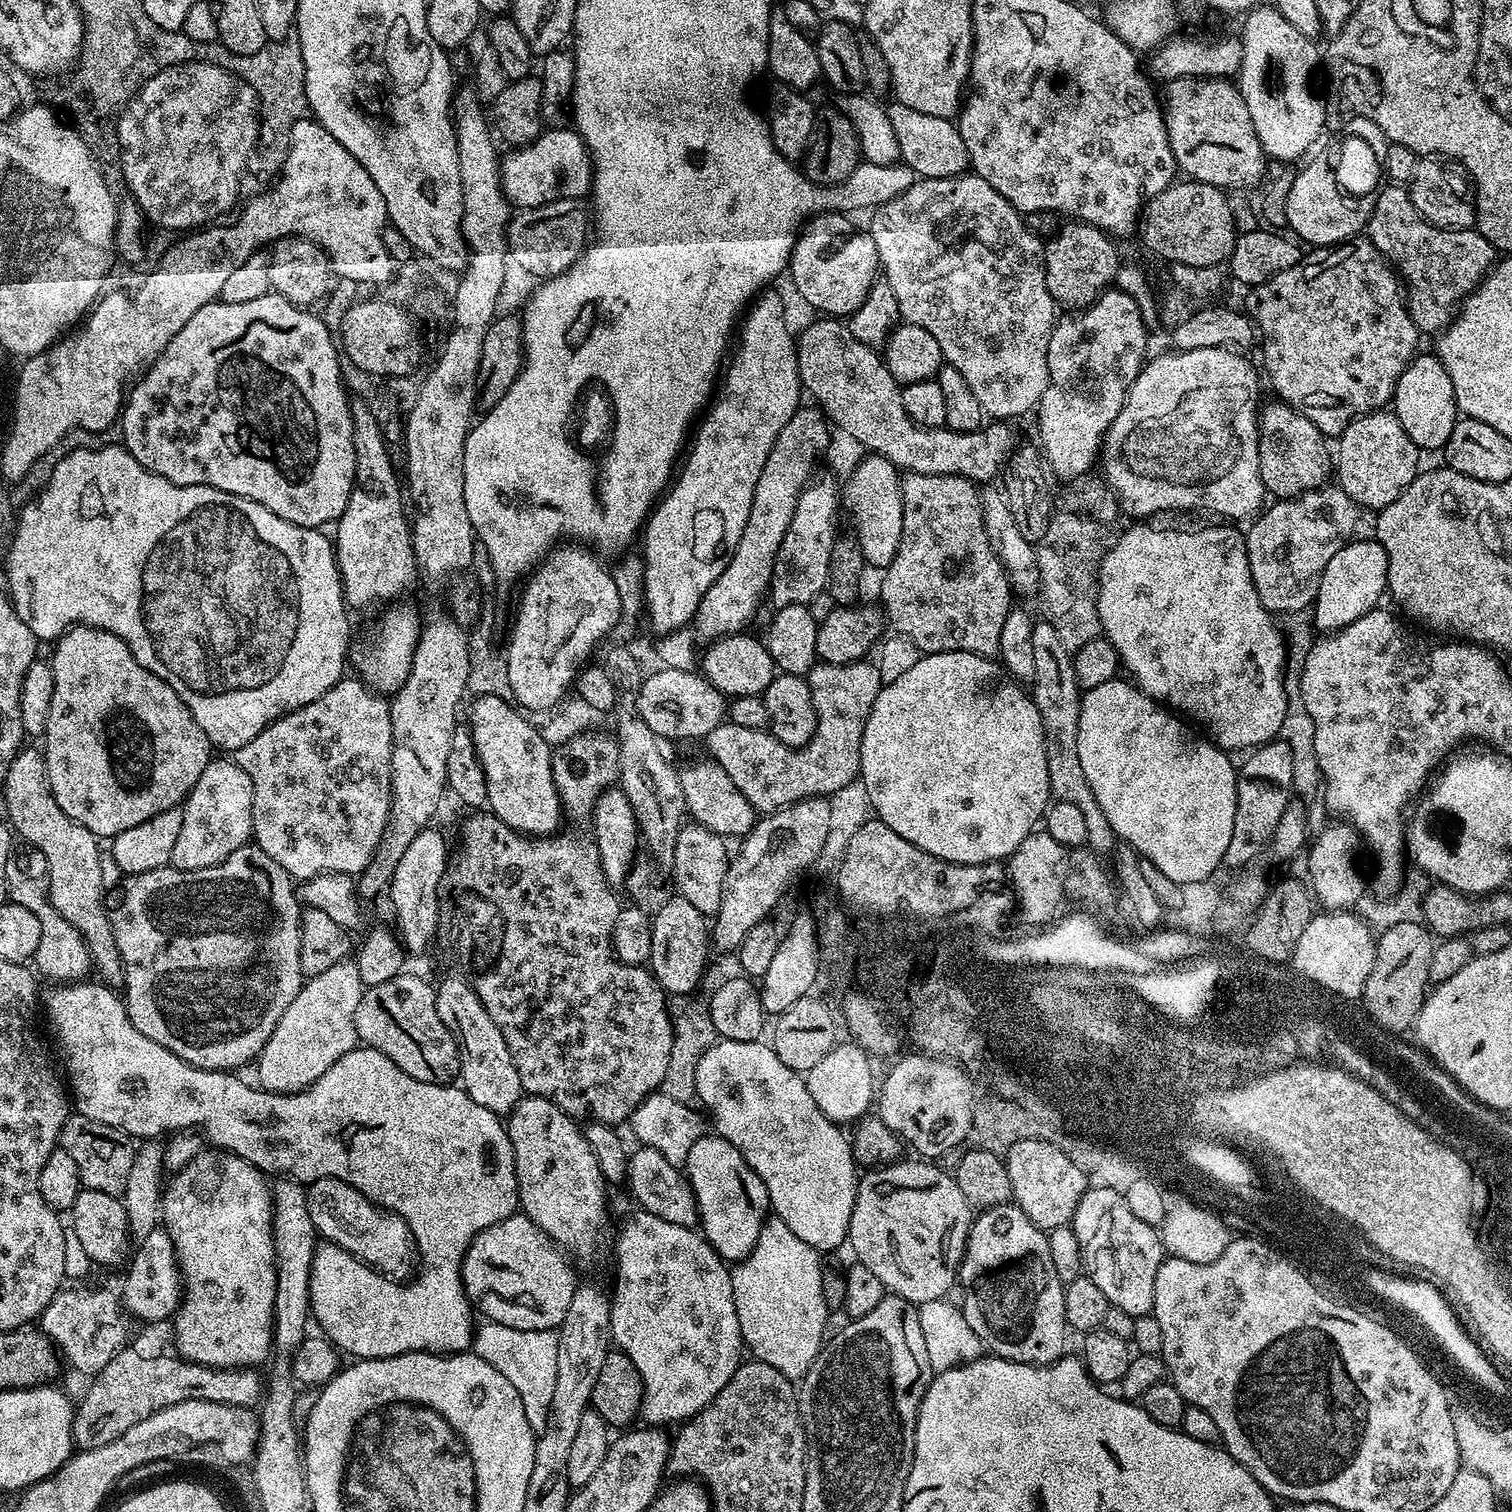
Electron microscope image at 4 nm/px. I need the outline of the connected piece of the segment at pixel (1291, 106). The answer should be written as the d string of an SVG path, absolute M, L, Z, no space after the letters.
M1257 6L1243 20L1244 29L1238 32L1243 56L1238 87L1246 102L1246 110L1250 110L1254 134L1258 134L1265 157L1296 160L1303 152L1311 153L1317 147L1316 139L1324 132L1325 101L1321 97L1319 100L1308 85L1312 71L1318 68L1318 48L1316 52L1312 45L1315 43L1298 34L1298 30L1278 14L1275 6Z

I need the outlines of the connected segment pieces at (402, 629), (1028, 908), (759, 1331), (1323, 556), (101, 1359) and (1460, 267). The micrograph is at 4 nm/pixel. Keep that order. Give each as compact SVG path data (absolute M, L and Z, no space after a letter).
M400 606L387 609L389 612L381 618L376 628L376 648L356 643L350 648L350 664L356 667L355 675L377 694L395 694L400 691L412 669L412 656L420 640L422 619L419 614L412 608L396 607Z
M1034 830L1021 842L1018 850L1014 850L1008 857L1006 876L1008 872L1009 878L1012 879L1011 891L1018 901L1018 906L1020 902L1020 916L1026 923L1048 926L1057 919L1056 911L1059 910L1060 903L1065 903L1066 900L1062 886L1065 855L1066 849L1054 842L1054 838L1050 838L1048 832Z
M769 1218L764 1221L762 1234L754 1250L731 1269L734 1306L738 1310L740 1337L747 1351L755 1359L774 1366L787 1380L799 1382L810 1370L810 1366L825 1343L824 1327L828 1324L830 1309L822 1290L821 1253L811 1248L780 1219Z
M1339 486L1316 488L1303 496L1294 496L1291 500L1277 499L1272 503L1276 504L1269 503L1251 521L1253 524L1249 526L1248 532L1246 531L1248 561L1254 578L1254 590L1258 590L1258 598L1268 612L1295 614L1313 607L1322 570L1326 570L1330 558L1334 558L1334 554L1338 554L1338 550L1342 550L1342 546L1353 539L1352 531L1355 530L1362 512Z
M84 1286L65 1287L52 1299L50 1306L40 1315L38 1328L47 1339L56 1345L57 1352L88 1378L95 1377L116 1354L129 1347L128 1324L122 1300L106 1289L97 1292L86 1290Z
M1396 184L1379 189L1372 206L1372 213L1368 215L1366 239L1388 259L1389 264L1402 277L1407 291L1408 288L1412 291L1412 300L1410 296L1407 301L1408 312L1412 316L1417 333L1420 334L1443 332L1452 323L1458 311L1458 305L1464 297L1470 295L1480 285L1480 281L1492 271L1498 260L1498 253L1492 243L1481 232L1477 232L1475 227L1457 232L1434 227L1431 222L1420 217L1414 202L1408 196L1407 187L1399 188Z

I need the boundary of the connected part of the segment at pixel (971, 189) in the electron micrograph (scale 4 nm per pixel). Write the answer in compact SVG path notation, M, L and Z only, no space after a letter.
M975 174L938 178L937 180L917 179L916 183L911 184L902 196L880 205L871 213L871 216L870 235L882 265L883 279L890 282L890 290L894 290L894 298L898 298L901 321L905 324L922 326L922 330L930 330L930 334L934 334L934 338L938 338L938 346L942 350L945 361L951 368L958 370L958 374L962 374L962 378L966 378L966 386L970 386L974 398L978 398L980 408L989 417L1012 418L1008 416L1024 416L1028 411L1029 415L1039 405L1048 385L1046 350L1048 349L1048 339L1058 320L1058 315L1056 316L1058 305L1052 299L1050 290L1046 286L1045 245L1042 240L1040 244L1039 238L1024 225L1025 217L1016 211L1016 207L1009 200L1002 198L1002 194L998 194L998 190L994 190L994 186L990 186L990 182L986 182Z

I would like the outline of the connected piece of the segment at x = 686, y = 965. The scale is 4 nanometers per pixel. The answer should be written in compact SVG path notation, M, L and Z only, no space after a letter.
M679 894L668 899L653 915L651 938L652 972L669 995L691 995L704 974L711 945L710 926L705 916Z

